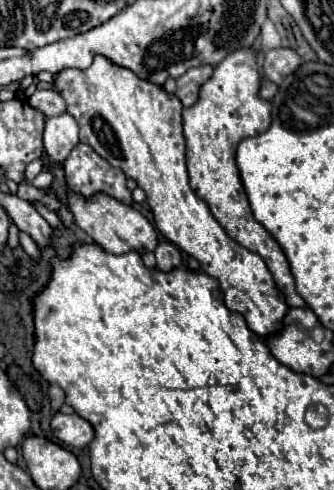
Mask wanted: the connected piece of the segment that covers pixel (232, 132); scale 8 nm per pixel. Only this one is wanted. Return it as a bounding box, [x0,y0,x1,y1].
[183,48,305,306]

